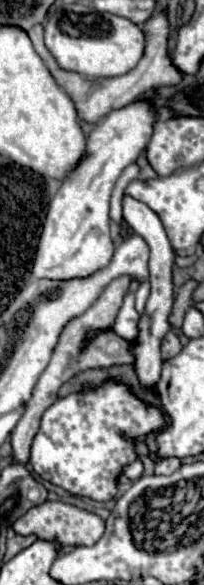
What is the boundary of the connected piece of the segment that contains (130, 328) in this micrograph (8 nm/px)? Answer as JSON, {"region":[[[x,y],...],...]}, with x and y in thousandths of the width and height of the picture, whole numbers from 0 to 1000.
{"region":[[[652,477],[642,494],[613,508],[613,518],[603,518],[603,525],[574,538],[564,556],[554,556],[564,569],[632,579],[632,583],[662,583],[662,576],[672,576],[672,549],[681,549],[681,535],[662,532],[662,497],[672,497],[672,491],[681,491],[681,484],[672,484],[672,477]]]}

